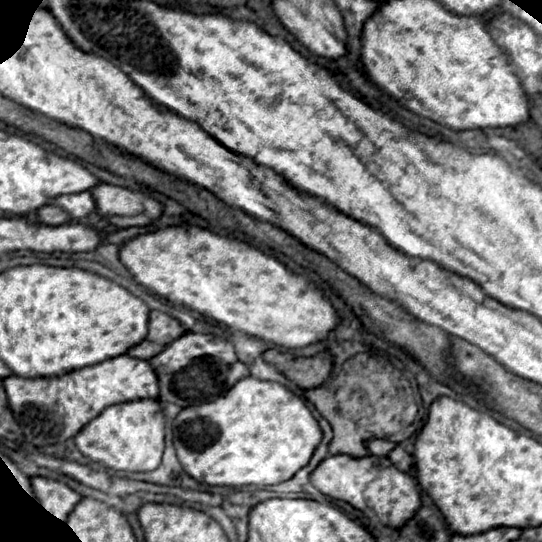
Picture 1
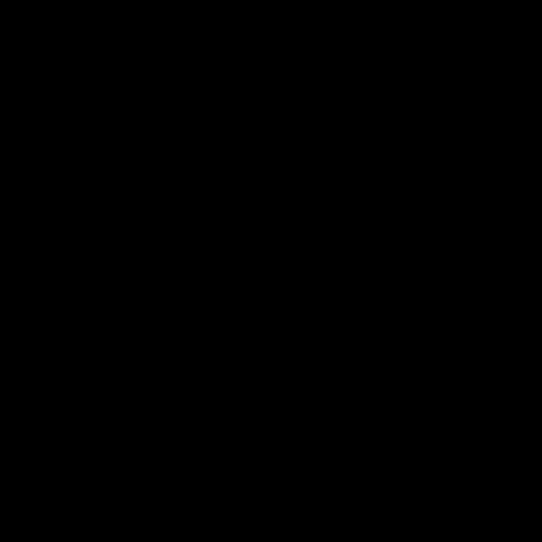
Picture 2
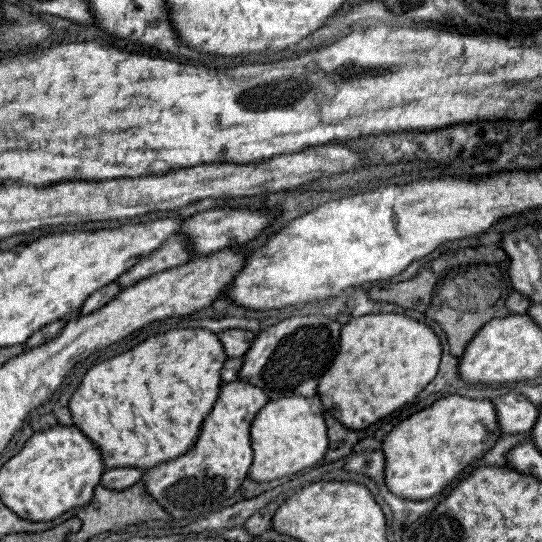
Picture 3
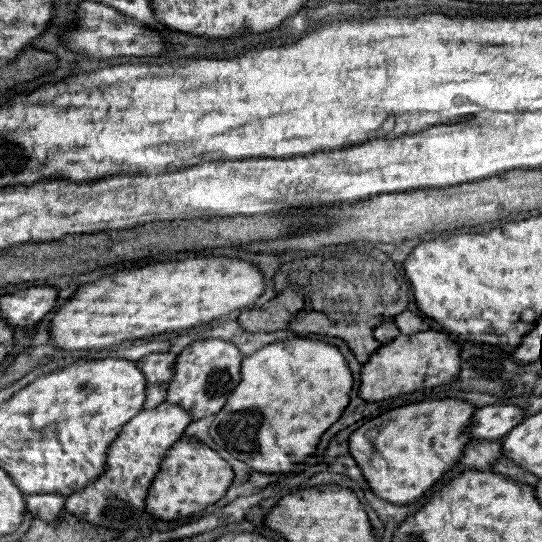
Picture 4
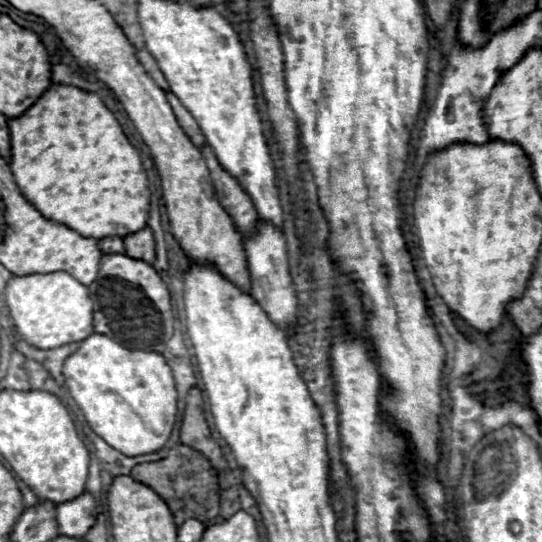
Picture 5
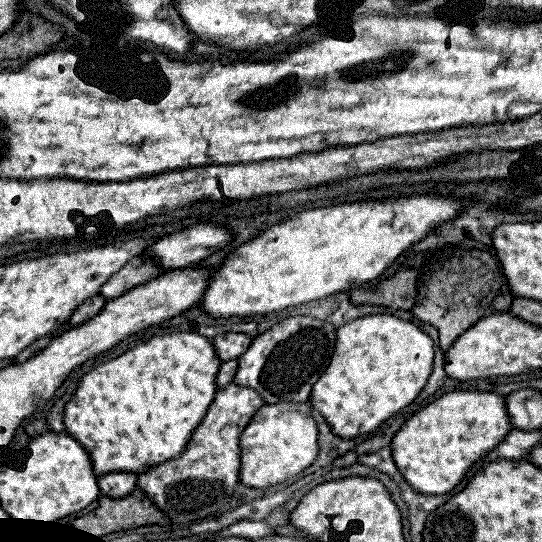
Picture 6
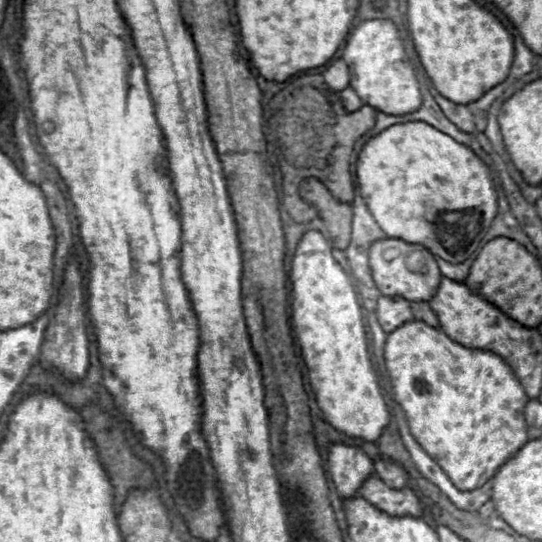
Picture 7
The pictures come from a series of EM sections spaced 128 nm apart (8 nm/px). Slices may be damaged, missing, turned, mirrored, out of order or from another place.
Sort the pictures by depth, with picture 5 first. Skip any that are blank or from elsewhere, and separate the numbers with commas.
5, 3, 6, 1, 4, 7

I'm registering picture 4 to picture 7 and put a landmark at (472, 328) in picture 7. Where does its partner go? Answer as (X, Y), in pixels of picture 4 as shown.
(136, 446)

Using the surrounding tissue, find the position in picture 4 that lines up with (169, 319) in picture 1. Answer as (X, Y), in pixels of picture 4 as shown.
(158, 355)

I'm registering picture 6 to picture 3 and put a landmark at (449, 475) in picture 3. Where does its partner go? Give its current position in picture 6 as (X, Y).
(453, 472)

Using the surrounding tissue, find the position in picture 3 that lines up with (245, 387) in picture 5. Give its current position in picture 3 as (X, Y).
(387, 239)

